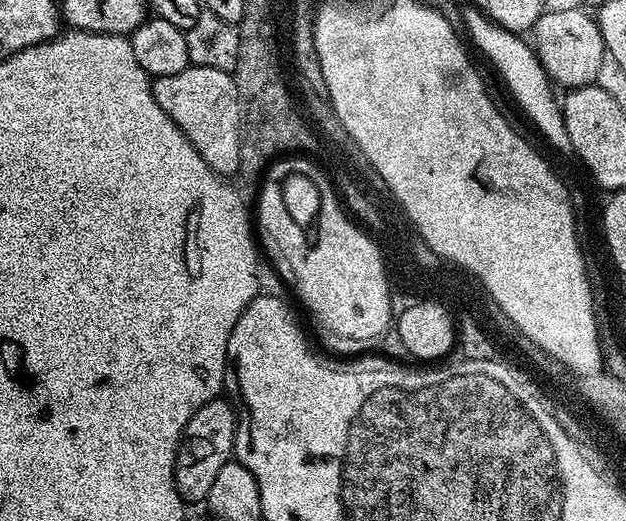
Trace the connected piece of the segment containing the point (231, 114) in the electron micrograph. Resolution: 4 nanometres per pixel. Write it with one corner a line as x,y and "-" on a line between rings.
189,65
172,76
154,78
152,95
156,104
181,128
182,134
215,174
238,174
242,106
238,103
233,73

